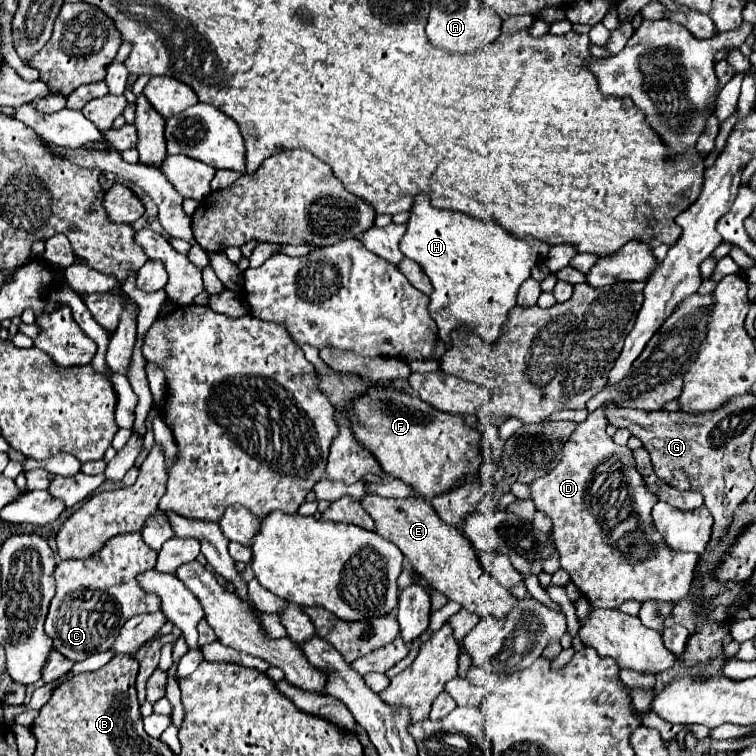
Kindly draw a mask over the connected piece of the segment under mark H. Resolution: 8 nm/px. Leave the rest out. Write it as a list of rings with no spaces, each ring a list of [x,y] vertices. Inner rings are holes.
[[[419,195],[409,211],[407,233],[399,247],[403,255],[419,263],[431,279],[435,291],[429,297],[429,313],[449,350],[451,331],[459,323],[475,327],[487,345],[497,341],[509,309],[517,305],[519,285],[529,279],[531,267],[545,259],[551,245],[531,237],[517,239],[495,221],[437,209],[431,205],[429,197]]]

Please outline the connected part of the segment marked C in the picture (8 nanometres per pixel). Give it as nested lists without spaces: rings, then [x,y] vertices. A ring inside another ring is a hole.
[[[123,533],[121,537],[109,539],[93,557],[83,559],[69,559],[69,561],[59,561],[57,569],[53,573],[55,577],[55,597],[51,599],[49,605],[49,615],[45,621],[45,633],[53,639],[53,649],[57,649],[61,655],[65,655],[71,661],[81,661],[87,659],[93,653],[109,651],[121,625],[135,615],[141,613],[155,613],[161,607],[161,601],[155,593],[145,593],[141,591],[137,583],[137,573],[147,571],[155,567],[157,553],[143,541],[141,533]]]

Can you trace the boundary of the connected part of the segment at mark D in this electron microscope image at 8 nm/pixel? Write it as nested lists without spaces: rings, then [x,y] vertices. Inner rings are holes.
[[[609,401],[597,411],[589,413],[583,423],[577,423],[577,429],[563,445],[563,457],[559,465],[529,485],[531,499],[537,509],[551,517],[551,537],[559,551],[561,567],[571,575],[571,581],[579,587],[579,591],[589,599],[591,605],[617,609],[627,599],[659,599],[679,603],[691,589],[693,567],[697,565],[699,555],[669,549],[669,545],[665,545],[665,539],[653,527],[651,507],[657,503],[657,497],[647,491],[643,477],[637,473],[633,451],[629,447],[613,443],[605,433],[605,409],[617,409],[617,405]]]

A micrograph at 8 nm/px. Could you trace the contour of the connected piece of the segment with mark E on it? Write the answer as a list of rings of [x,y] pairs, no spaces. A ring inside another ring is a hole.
[[[367,493],[361,499],[361,505],[373,517],[375,533],[395,543],[405,559],[413,563],[413,569],[451,601],[461,603],[463,609],[479,617],[505,617],[511,611],[511,607],[515,605],[511,593],[497,581],[493,581],[493,577],[485,573],[485,569],[481,569],[479,553],[471,547],[463,533],[459,533],[459,529],[453,525],[445,525],[423,497],[417,495],[403,499],[385,499],[381,495]]]

